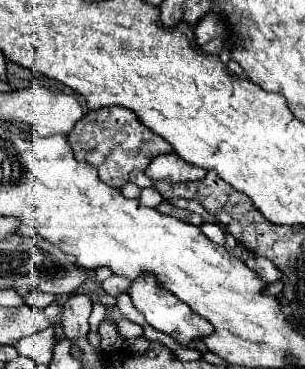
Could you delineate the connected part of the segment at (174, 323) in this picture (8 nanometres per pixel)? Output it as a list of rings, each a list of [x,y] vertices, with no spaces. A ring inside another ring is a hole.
[[[138,278],[138,280],[134,280],[132,286],[130,286],[130,290],[128,290],[128,294],[130,294],[134,306],[144,314],[144,318],[146,318],[146,322],[150,326],[154,326],[156,330],[164,332],[166,336],[170,336],[172,340],[176,340],[180,346],[188,346],[188,344],[192,344],[196,340],[202,340],[206,334],[212,334],[212,330],[214,330],[214,326],[208,320],[200,318],[198,314],[192,314],[190,306],[186,306],[184,302],[180,302],[170,292],[162,290],[156,284],[154,278]]]

